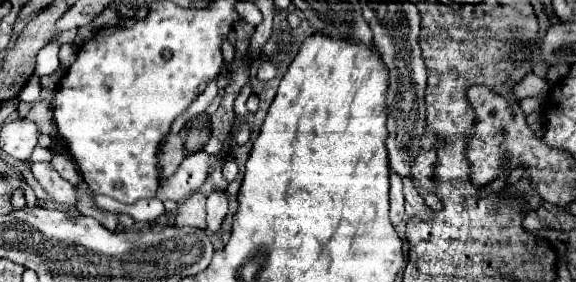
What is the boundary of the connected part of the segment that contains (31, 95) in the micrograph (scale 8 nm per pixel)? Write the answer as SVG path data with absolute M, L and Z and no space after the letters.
M33 75L27 85L23 87L23 91L19 93L19 99L21 101L29 101L29 103L35 103L39 101L39 95L41 95L41 83L39 83L39 77Z

